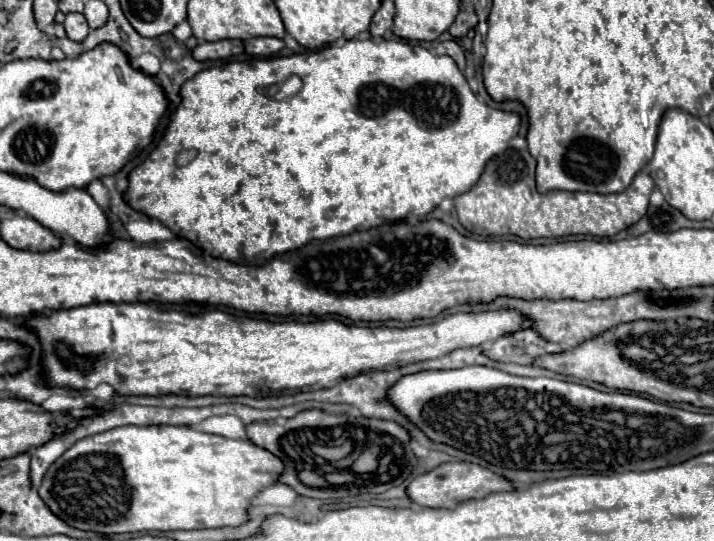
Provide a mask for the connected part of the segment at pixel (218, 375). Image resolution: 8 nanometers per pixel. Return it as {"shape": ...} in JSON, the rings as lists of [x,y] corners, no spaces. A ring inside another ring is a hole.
{"shape":[[[103,302],[89,304],[69,310],[57,310],[51,318],[37,314],[29,322],[37,330],[43,352],[45,352],[45,372],[51,386],[67,388],[95,388],[101,382],[111,384],[117,394],[135,394],[135,396],[161,396],[161,394],[185,394],[185,396],[279,396],[295,394],[307,390],[331,388],[345,380],[347,376],[357,376],[359,372],[369,370],[391,370],[411,362],[429,360],[445,356],[457,348],[481,346],[493,342],[499,336],[513,334],[517,330],[533,328],[533,320],[523,316],[517,310],[483,310],[483,312],[455,312],[433,324],[417,324],[407,328],[369,328],[369,326],[347,326],[335,318],[317,320],[317,322],[269,322],[251,316],[233,316],[221,310],[207,310],[201,314],[187,314],[177,310],[159,310],[143,302]],[[63,340],[75,354],[95,356],[95,368],[87,374],[81,374],[77,368],[71,368],[55,356],[55,344]]]}

